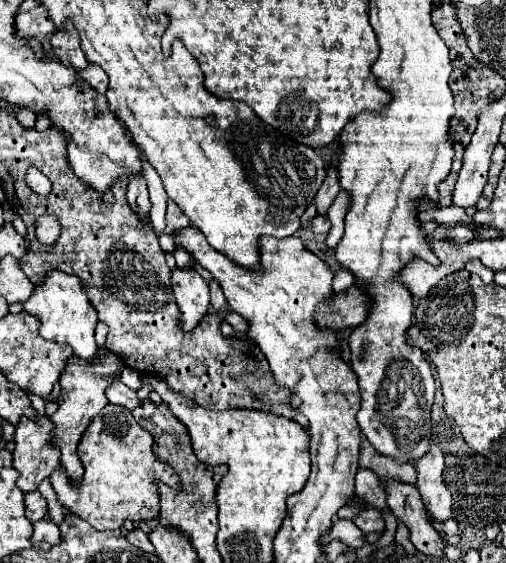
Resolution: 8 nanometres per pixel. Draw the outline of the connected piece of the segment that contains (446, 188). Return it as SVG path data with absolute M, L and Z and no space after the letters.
M450 173L442 183L438 183L438 193L440 193L440 207L450 207L452 205L452 189L454 181L457 179L456 173Z

